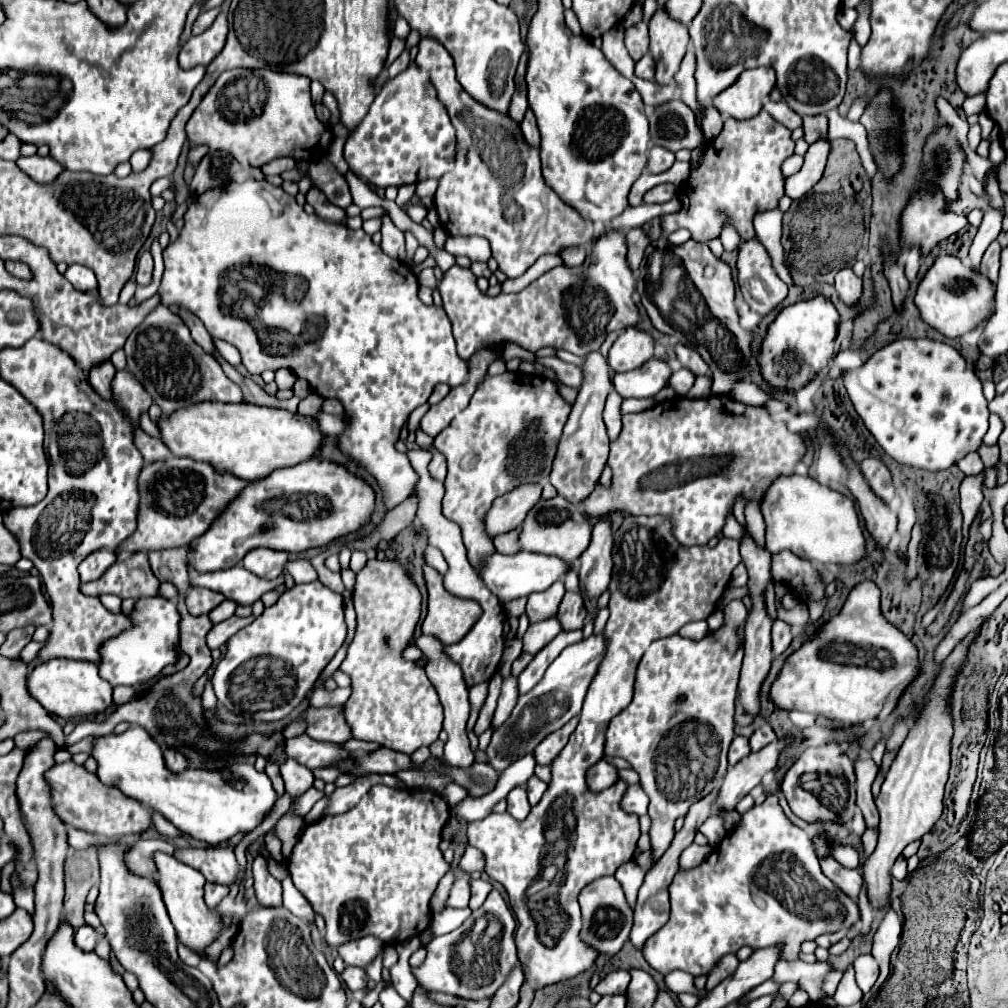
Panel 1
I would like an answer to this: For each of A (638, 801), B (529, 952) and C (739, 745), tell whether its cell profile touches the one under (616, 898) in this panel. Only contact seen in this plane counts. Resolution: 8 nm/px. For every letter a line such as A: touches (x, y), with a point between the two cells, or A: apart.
A: apart
B: touches (582, 915)
C: apart

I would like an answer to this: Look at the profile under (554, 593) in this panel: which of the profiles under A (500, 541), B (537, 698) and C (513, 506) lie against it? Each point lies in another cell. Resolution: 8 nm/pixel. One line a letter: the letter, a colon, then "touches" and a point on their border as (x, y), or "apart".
A: apart
B: apart
C: apart

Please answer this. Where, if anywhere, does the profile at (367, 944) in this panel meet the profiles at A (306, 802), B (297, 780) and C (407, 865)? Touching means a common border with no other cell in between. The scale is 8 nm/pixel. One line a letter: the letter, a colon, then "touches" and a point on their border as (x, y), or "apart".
A: apart
B: apart
C: touches (361, 938)

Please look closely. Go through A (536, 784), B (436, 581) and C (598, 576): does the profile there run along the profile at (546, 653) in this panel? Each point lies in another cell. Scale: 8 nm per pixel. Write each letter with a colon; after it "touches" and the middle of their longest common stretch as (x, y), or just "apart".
A: apart
B: apart
C: apart

